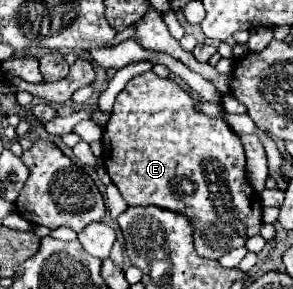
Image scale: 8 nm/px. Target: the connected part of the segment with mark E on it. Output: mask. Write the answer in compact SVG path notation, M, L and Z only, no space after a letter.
M153 71L135 75L115 97L111 117L103 131L103 165L121 191L127 205L157 205L191 217L195 227L195 251L207 259L219 259L261 229L261 199L245 177L245 153L237 133L219 117L197 111L197 101L173 79L161 79Z

